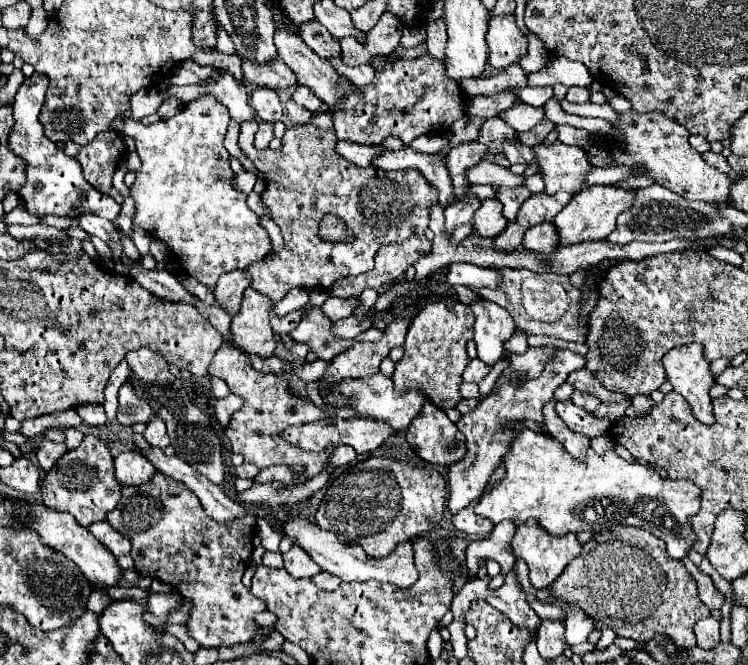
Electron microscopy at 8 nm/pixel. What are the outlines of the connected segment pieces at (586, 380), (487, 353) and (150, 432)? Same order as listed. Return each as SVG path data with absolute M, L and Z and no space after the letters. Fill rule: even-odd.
M584 368L572 372L572 374L568 376L568 382L570 382L576 390L588 392L588 394L600 398L602 402L618 402L618 400L626 398L624 394L616 394L616 392L610 392L610 390L602 388L602 384L596 382L596 378L592 376L592 372L588 372L588 370L584 370Z
M478 300L470 308L476 316L474 340L478 346L478 358L484 360L488 368L494 368L494 364L504 356L504 342L512 338L516 326L510 314L494 302Z
M152 418L148 422L148 428L144 430L144 438L148 440L150 446L158 446L158 448L166 448L170 444L170 438L166 436L166 424L162 418Z

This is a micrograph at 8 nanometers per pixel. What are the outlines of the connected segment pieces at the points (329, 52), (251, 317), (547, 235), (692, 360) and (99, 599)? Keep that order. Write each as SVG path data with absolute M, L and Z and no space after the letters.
M308 22L308 24L302 24L300 26L300 38L324 60L332 58L332 56L340 56L342 50L340 50L340 44L336 44L336 40L332 36L328 36L328 30L318 22Z
M246 288L240 312L232 316L230 338L248 354L270 358L276 348L276 338L268 320L268 308L272 300L254 288Z
M542 222L542 224L528 228L528 232L522 236L522 246L528 250L534 250L534 252L552 254L560 246L556 226L550 222Z
M686 344L686 346L676 346L672 350L666 352L666 356L662 358L664 368L666 368L666 376L668 382L674 386L674 390L678 394L682 394L686 398L686 402L690 404L692 414L696 416L696 420L700 420L702 424L714 424L714 412L712 412L712 398L710 398L710 388L714 386L714 374L710 372L710 362L704 356L704 350L700 344Z
M94 592L92 596L90 596L90 600L88 600L88 610L90 612L96 612L96 614L100 614L108 604L112 604L112 598L108 596L108 594L104 594L104 592Z

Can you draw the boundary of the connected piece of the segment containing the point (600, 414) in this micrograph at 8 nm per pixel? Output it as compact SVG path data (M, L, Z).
M630 398L622 400L620 404L600 404L600 408L596 410L596 418L608 418L610 422L616 422L624 416L624 410L630 406Z

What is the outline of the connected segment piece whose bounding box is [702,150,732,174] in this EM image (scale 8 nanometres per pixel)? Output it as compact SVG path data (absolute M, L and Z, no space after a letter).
M704 152L702 154L702 158L710 164L710 166L714 166L714 168L718 168L720 172L724 172L724 174L730 174L732 172L732 168L730 168L730 164L726 162L726 158L722 156L722 154L716 154L716 152Z

